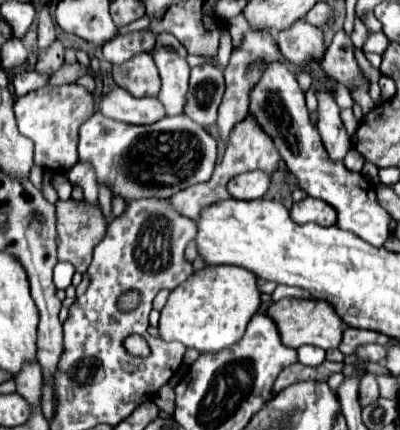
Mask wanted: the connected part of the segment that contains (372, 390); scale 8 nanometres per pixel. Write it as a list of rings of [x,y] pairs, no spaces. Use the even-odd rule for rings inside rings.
[[[366,371],[366,375],[360,379],[360,405],[368,405],[380,397],[378,393],[378,383],[376,383],[376,373]]]

